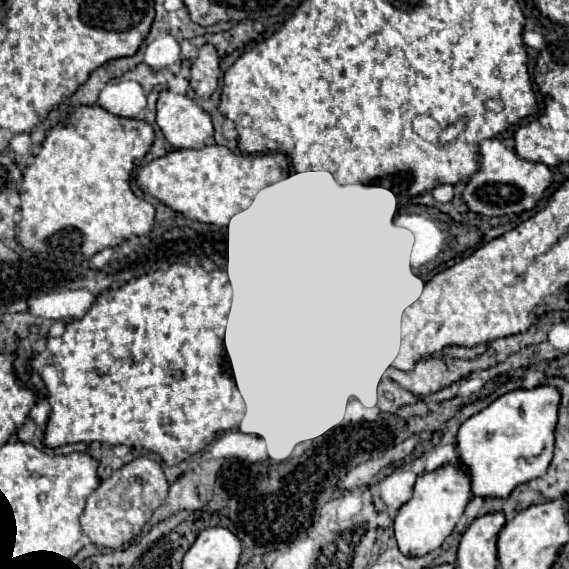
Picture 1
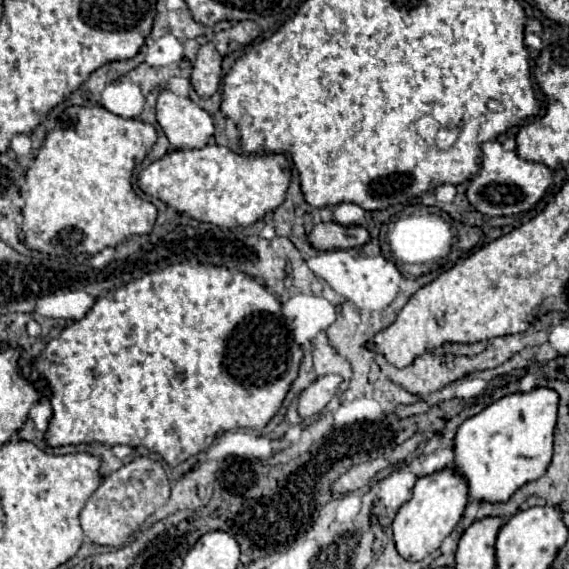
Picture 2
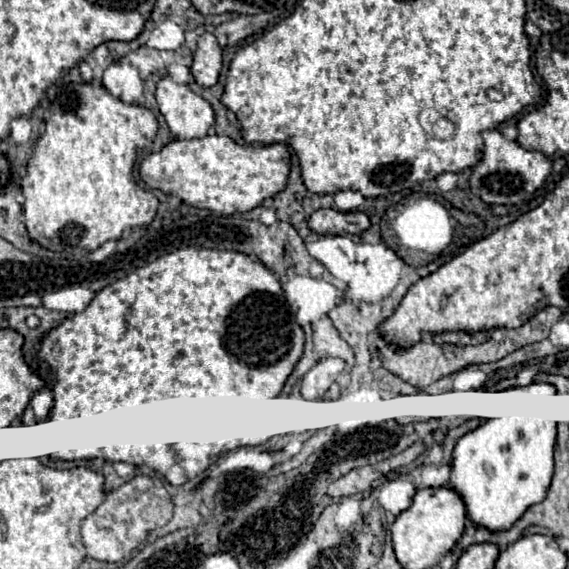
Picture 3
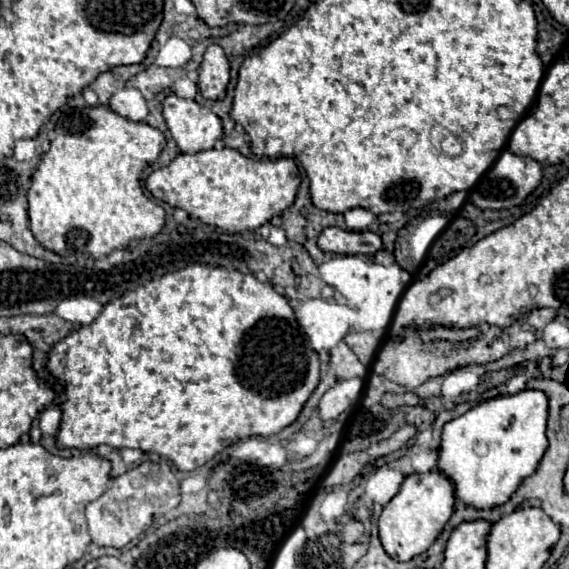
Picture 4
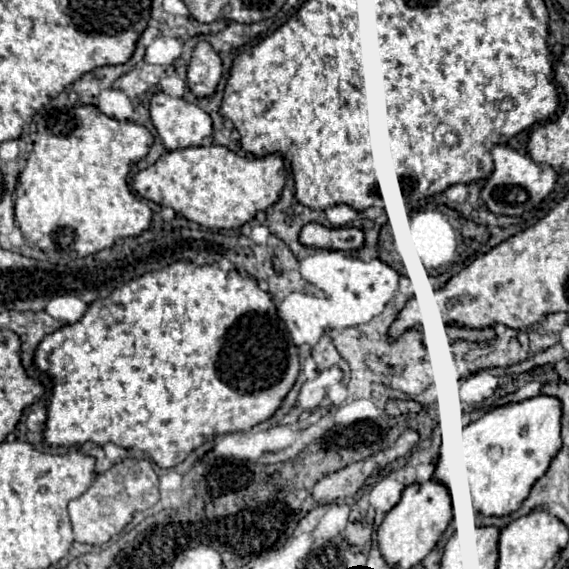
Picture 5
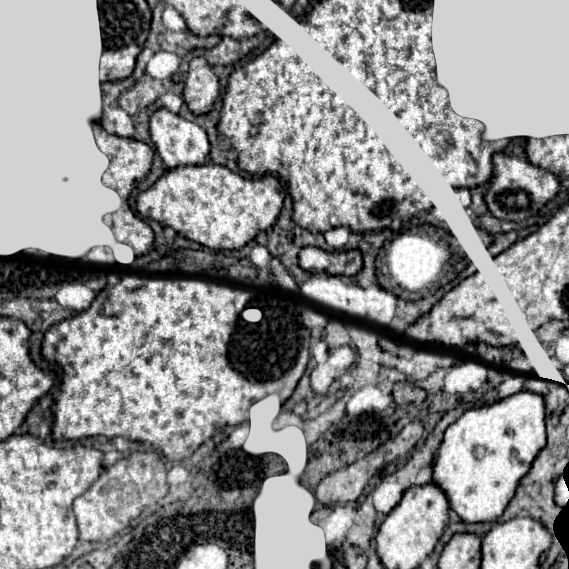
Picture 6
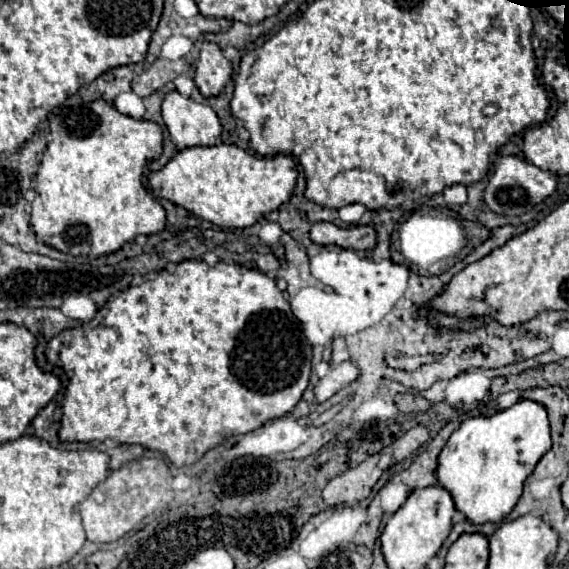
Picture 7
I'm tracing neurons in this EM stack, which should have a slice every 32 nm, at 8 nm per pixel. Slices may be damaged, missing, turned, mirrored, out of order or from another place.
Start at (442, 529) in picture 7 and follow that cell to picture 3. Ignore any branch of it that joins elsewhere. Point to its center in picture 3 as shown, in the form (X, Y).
(420, 536)

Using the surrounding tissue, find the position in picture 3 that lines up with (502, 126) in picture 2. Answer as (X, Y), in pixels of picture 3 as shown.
(501, 114)

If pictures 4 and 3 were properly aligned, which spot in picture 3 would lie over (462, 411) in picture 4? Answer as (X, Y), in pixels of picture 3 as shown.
(471, 428)

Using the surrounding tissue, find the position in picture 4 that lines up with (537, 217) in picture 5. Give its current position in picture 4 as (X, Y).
(525, 211)

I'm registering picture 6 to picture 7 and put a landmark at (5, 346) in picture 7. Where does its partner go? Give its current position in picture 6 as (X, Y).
(2, 338)

